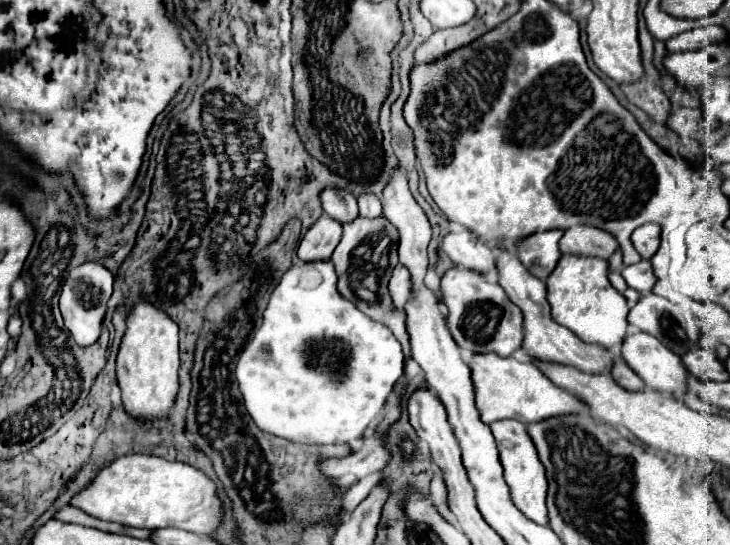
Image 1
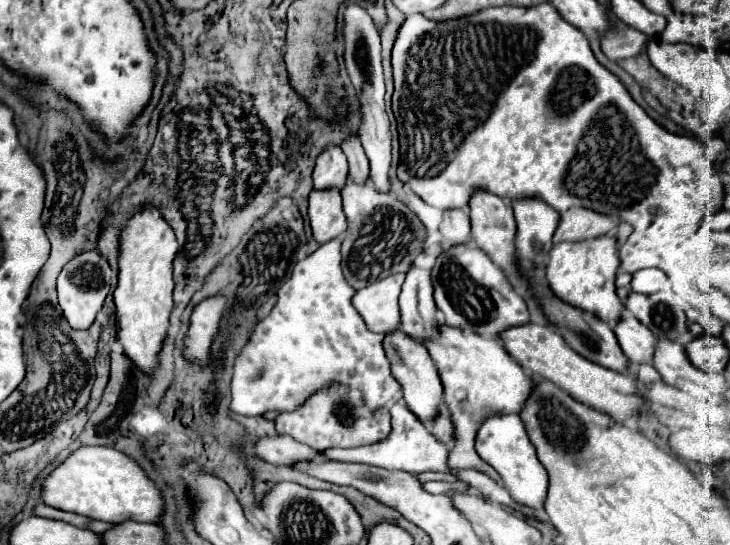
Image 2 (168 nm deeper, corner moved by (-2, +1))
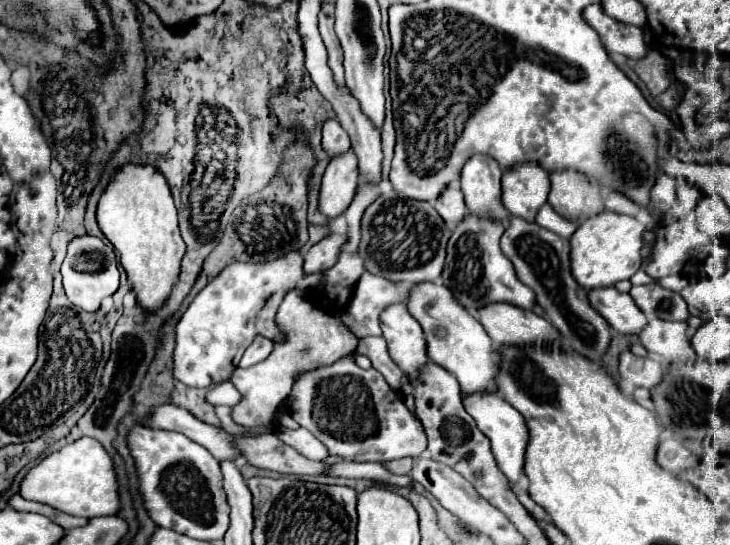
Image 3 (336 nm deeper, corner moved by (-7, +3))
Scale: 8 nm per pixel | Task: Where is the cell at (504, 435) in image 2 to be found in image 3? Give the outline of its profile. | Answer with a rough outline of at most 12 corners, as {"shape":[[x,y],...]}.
{"shape":[[497,392],[463,398],[509,480],[523,474],[525,418]]}

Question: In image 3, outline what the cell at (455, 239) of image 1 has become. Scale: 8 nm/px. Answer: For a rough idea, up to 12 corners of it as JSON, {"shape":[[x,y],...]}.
{"shape":[[447,186],[435,200],[435,210],[447,224],[467,214],[463,194]]}

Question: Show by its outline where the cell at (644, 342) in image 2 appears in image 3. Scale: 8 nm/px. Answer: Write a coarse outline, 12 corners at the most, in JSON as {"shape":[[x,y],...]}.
{"shape":[[615,286],[587,292],[589,304],[621,334],[647,318]]}

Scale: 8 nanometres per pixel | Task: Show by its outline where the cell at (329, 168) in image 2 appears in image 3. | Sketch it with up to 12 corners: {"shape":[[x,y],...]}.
{"shape":[[337,118],[325,120],[323,148],[329,156],[347,150],[349,134]]}

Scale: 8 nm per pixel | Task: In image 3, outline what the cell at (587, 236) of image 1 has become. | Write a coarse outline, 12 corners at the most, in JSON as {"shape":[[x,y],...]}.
{"shape":[[575,170],[549,174],[549,204],[565,218],[603,210],[599,184]]}

